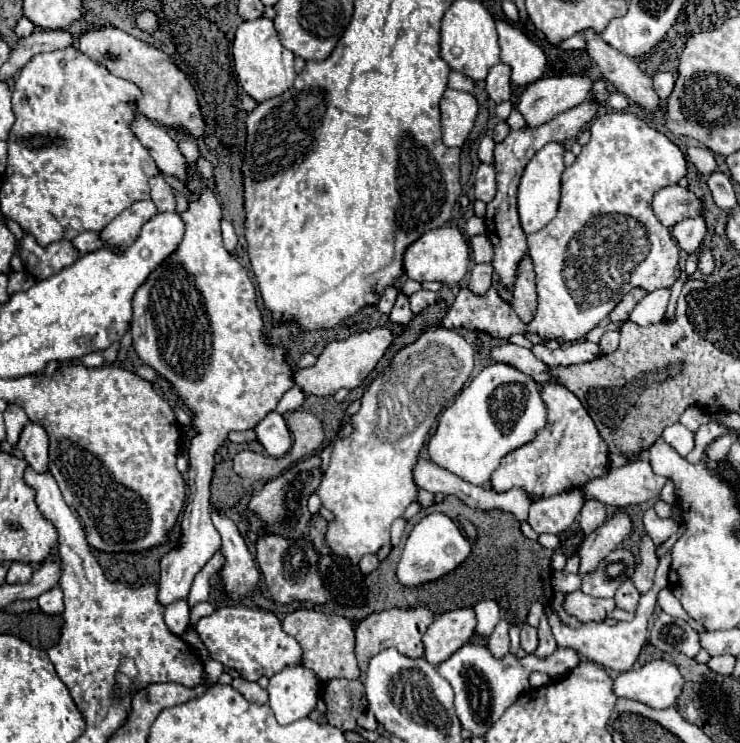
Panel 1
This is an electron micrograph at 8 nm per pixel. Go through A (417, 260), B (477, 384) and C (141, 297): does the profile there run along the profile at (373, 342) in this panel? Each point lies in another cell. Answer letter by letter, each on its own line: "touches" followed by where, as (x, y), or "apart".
A: apart
B: apart
C: touches (292, 380)

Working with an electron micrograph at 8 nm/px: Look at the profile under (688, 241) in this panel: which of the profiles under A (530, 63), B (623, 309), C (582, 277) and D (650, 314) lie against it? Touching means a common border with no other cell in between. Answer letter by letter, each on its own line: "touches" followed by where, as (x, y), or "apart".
A: apart
B: apart
C: touches (674, 239)
D: apart

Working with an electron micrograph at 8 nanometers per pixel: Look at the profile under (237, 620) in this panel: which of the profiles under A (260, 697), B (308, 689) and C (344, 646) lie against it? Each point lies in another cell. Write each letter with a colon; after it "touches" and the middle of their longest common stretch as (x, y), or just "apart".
A: touches (247, 679)
B: touches (285, 667)
C: touches (294, 639)

